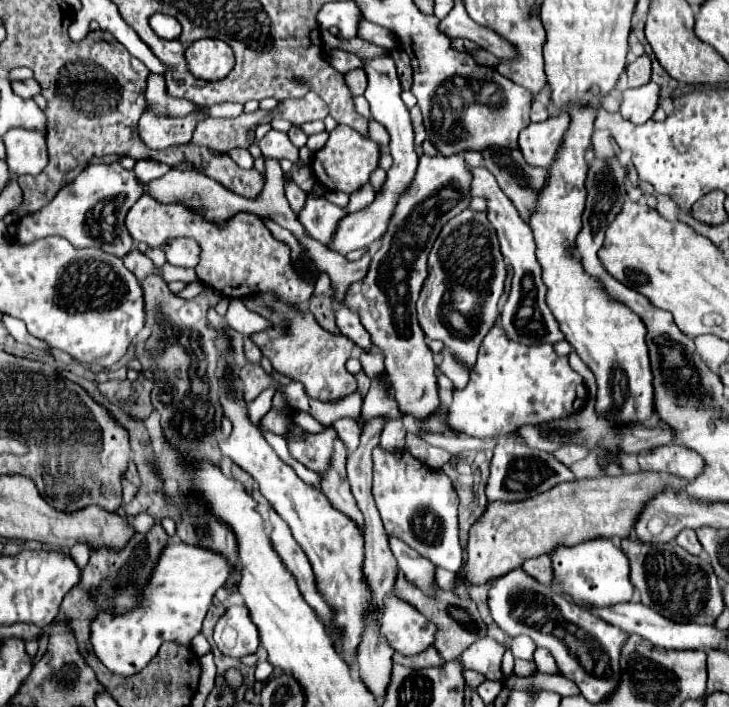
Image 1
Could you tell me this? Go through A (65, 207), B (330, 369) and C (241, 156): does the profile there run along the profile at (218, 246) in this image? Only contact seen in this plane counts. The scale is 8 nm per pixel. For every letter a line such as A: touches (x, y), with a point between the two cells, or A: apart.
A: touches (125, 219)
B: touches (274, 293)
C: apart

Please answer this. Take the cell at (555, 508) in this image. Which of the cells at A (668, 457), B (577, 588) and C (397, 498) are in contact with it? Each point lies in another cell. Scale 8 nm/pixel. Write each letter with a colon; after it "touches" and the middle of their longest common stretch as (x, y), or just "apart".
A: touches (663, 474)
B: touches (578, 543)
C: touches (463, 560)

